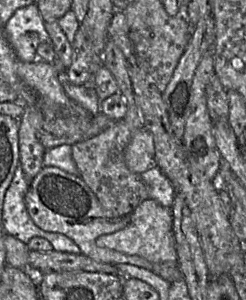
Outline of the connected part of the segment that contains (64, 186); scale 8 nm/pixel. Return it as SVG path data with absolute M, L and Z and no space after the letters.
M44 166L29 182L25 204L31 219L39 228L69 237L78 245L81 254L93 260L113 265L122 263L135 265L155 273L169 283L182 279L176 262L153 263L140 256L128 255L96 245L98 237L123 229L128 224L128 216L106 217L98 198L79 175L72 175L56 167Z

